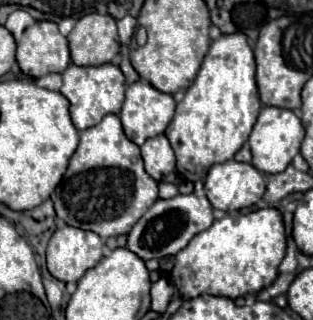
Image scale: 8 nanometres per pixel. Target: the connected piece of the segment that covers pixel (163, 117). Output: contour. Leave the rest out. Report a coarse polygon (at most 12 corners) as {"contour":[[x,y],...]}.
{"contour":[[139,80],[125,90],[121,124],[141,146],[167,130],[171,94]]}

